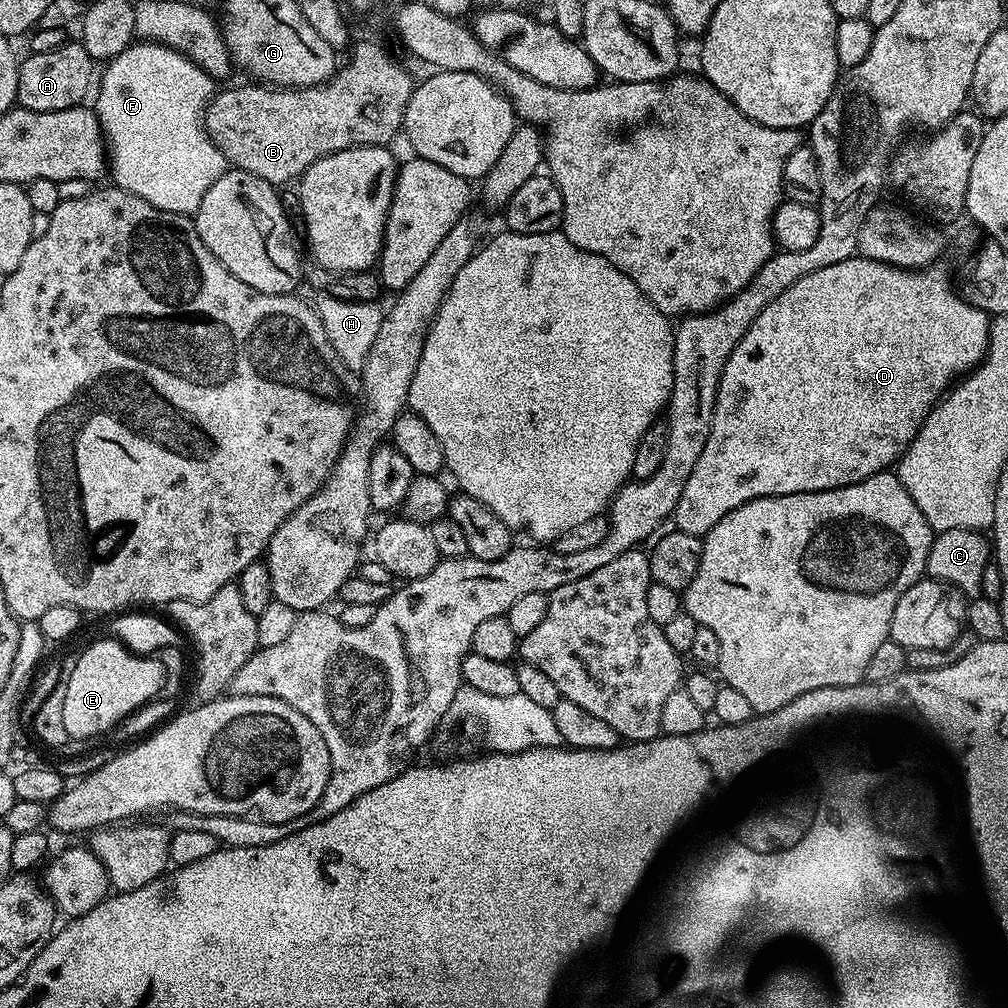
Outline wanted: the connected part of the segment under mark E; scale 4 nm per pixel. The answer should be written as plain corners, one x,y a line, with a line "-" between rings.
109,638
110,640
96,640
89,646
85,652
81,651
78,655
78,663
76,663
76,672
72,672
70,682
68,683
68,701
66,701
62,707
64,707
64,720
68,720
67,735
71,739
88,739
92,740
100,736
103,732
108,732
115,726
119,720
124,720
131,714
135,708
143,706
147,700
152,700
157,695
158,697
163,693
165,685
165,672
161,662
156,660
155,655
140,655
137,652
132,652
131,649
125,647
116,638

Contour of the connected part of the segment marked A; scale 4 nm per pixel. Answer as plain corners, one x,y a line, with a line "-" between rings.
66,42
52,52
25,55
19,61
19,68
16,104
26,110
49,112
74,108
83,105
94,88
94,62
79,42

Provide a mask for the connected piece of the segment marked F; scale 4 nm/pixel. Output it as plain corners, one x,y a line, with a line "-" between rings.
133,42
115,58
103,65
98,87
94,92
94,111
104,132
106,151
110,161
111,183
126,190
158,210
192,216
202,202
206,190
222,178
229,167
222,150
208,136
204,128
203,111
217,91
217,81
206,74
189,56
163,42

